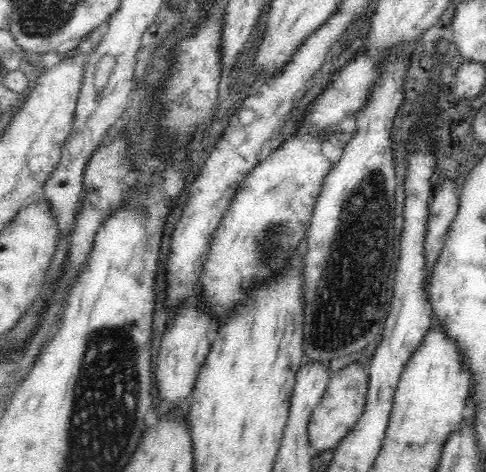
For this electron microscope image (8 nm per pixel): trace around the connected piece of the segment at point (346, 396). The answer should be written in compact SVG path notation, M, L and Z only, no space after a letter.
M348 364L342 369L333 371L329 376L325 393L318 406L313 410L308 423L309 451L315 448L316 454L323 450L332 450L352 430L358 422L366 404L368 390L368 375L362 364Z

